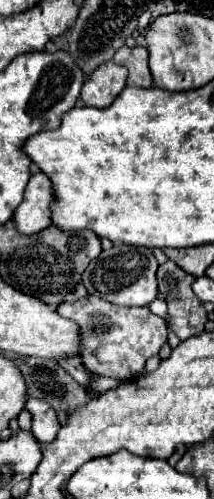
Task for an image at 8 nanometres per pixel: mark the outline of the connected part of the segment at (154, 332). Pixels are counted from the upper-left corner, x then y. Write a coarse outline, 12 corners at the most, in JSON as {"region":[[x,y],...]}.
{"region":[[85,296],[57,312],[81,326],[95,376],[129,380],[167,342],[145,308]]}

